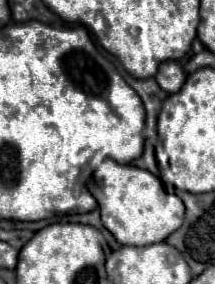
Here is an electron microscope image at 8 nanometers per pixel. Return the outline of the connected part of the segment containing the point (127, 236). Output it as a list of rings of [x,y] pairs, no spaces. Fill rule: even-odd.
[[[107,158],[85,182],[85,186],[99,204],[103,226],[115,236],[119,244],[141,246],[141,244],[163,242],[183,224],[185,216],[183,202],[175,194],[167,192],[163,182],[149,170],[131,164],[123,166]]]

